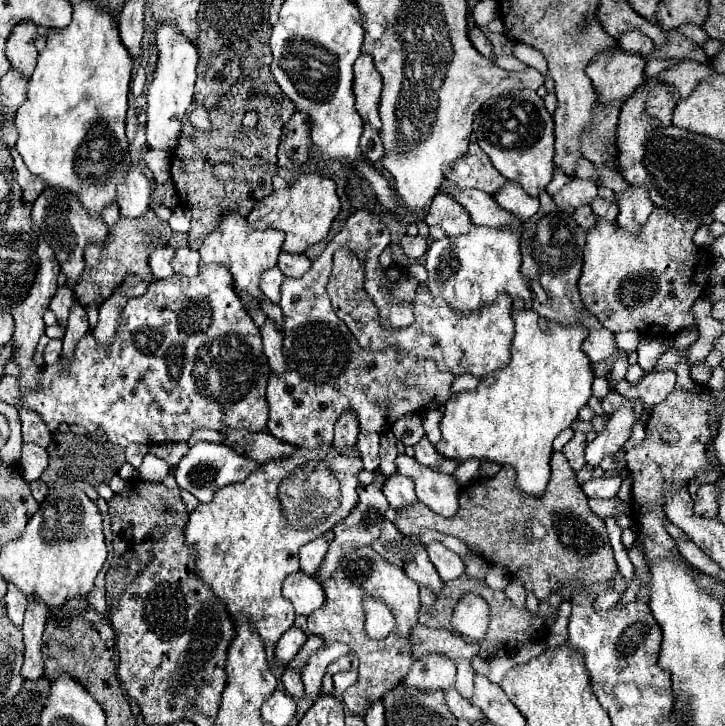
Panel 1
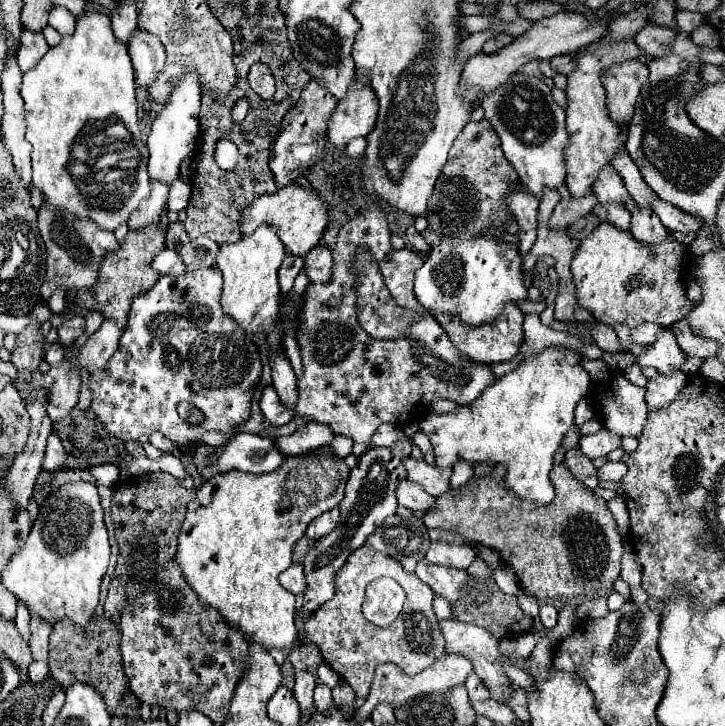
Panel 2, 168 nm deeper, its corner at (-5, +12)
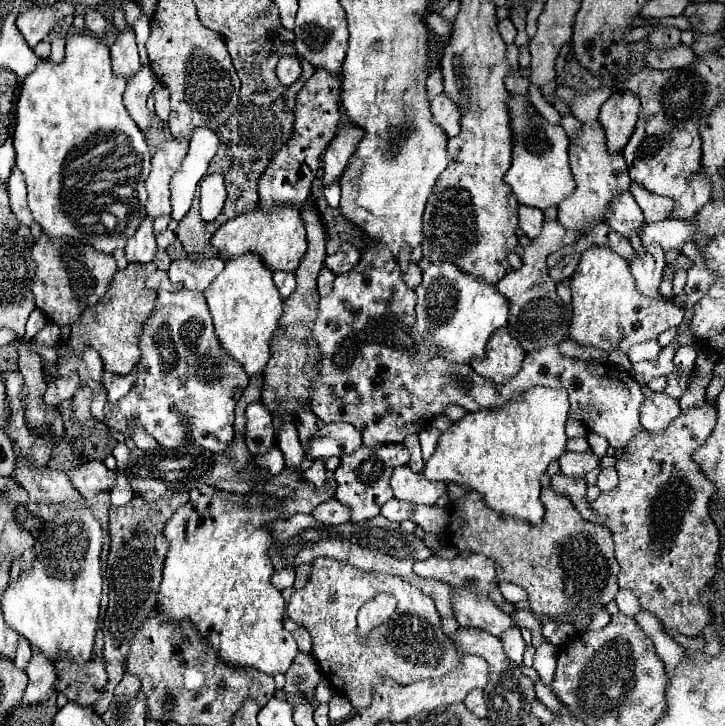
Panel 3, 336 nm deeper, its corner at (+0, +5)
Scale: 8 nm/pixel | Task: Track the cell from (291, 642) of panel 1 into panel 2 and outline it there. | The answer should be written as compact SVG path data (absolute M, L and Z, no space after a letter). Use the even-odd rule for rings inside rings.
M403 440L395 442L389 448L369 448L359 456L359 462L351 468L347 486L345 486L345 498L341 500L341 520L337 522L335 530L321 538L315 548L303 558L303 568L305 568L305 582L307 582L307 592L305 602L303 602L303 614L309 614L317 610L323 602L333 598L335 584L333 576L337 570L345 564L349 554L357 548L363 546L367 536L375 532L377 526L383 524L387 516L393 516L397 510L397 500L395 500L395 490L399 486L399 478L405 476L405 468L401 464L401 456L409 456L413 450L413 444Z

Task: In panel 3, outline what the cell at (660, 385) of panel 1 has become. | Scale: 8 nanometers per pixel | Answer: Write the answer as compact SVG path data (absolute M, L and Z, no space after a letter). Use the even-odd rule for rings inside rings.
M652 393L644 399L640 407L640 423L646 431L658 433L662 431L676 415L680 413L678 401L668 399L666 393Z

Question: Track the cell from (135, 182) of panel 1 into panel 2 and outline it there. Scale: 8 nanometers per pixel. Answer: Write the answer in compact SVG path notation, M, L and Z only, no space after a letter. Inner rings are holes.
M151 184L151 196L139 204L139 208L133 212L133 216L127 222L129 230L139 230L159 222L163 208L167 204L167 194L169 188L165 188L165 184Z

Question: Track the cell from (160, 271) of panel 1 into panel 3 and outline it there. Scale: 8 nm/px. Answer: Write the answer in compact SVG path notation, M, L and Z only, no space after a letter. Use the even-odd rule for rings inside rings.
M156 269L156 271L146 279L146 285L148 285L150 289L156 289L156 291L160 291L160 289L172 291L172 281L170 281L170 277L168 277L168 271L162 271L162 269Z

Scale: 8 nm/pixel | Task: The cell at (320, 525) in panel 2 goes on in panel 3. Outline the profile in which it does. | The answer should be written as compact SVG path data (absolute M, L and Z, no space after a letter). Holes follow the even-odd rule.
M336 499L332 501L326 501L322 505L318 505L314 511L312 511L312 517L318 521L318 523L324 523L324 525L342 525L350 519L350 509L342 503L336 503Z

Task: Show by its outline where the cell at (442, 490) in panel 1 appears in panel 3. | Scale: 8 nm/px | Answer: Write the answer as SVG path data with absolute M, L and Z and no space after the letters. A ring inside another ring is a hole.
M408 465L396 467L390 479L390 487L394 491L396 499L404 499L418 505L436 505L440 495L444 495L446 485L444 483L432 483L424 479L422 473L412 473Z

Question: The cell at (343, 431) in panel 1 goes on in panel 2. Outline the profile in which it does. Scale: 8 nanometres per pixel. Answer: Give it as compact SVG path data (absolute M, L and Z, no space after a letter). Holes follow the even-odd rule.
M335 436L333 444L331 444L331 452L333 456L339 456L339 458L345 458L347 454L351 454L351 446L353 446L353 440L349 440L349 436Z

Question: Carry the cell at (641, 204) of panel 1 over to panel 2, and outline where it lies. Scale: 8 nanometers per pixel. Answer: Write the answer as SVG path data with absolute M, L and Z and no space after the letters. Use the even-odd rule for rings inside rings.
M639 208L631 216L631 236L645 246L655 246L669 238L669 230L661 224L655 212Z

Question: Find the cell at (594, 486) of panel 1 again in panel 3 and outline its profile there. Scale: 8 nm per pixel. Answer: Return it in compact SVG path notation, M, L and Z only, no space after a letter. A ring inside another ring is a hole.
M614 467L602 469L602 471L598 473L598 483L596 483L596 485L600 487L600 491L610 491L610 489L614 489L614 487L618 485L618 473L616 473L616 469L614 469Z

